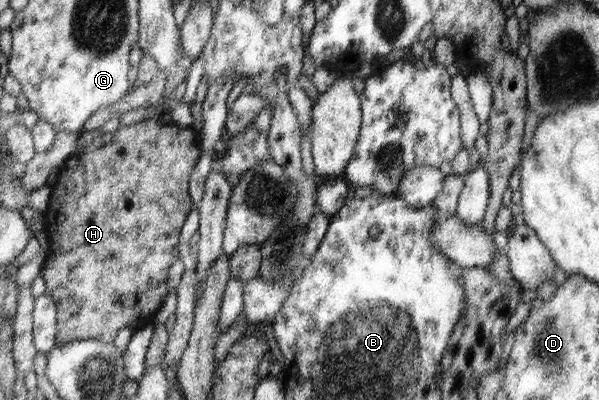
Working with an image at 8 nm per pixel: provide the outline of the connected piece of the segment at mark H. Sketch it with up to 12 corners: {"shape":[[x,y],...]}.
{"shape":[[156,117],[59,166],[57,343],[167,296],[202,140]]}

